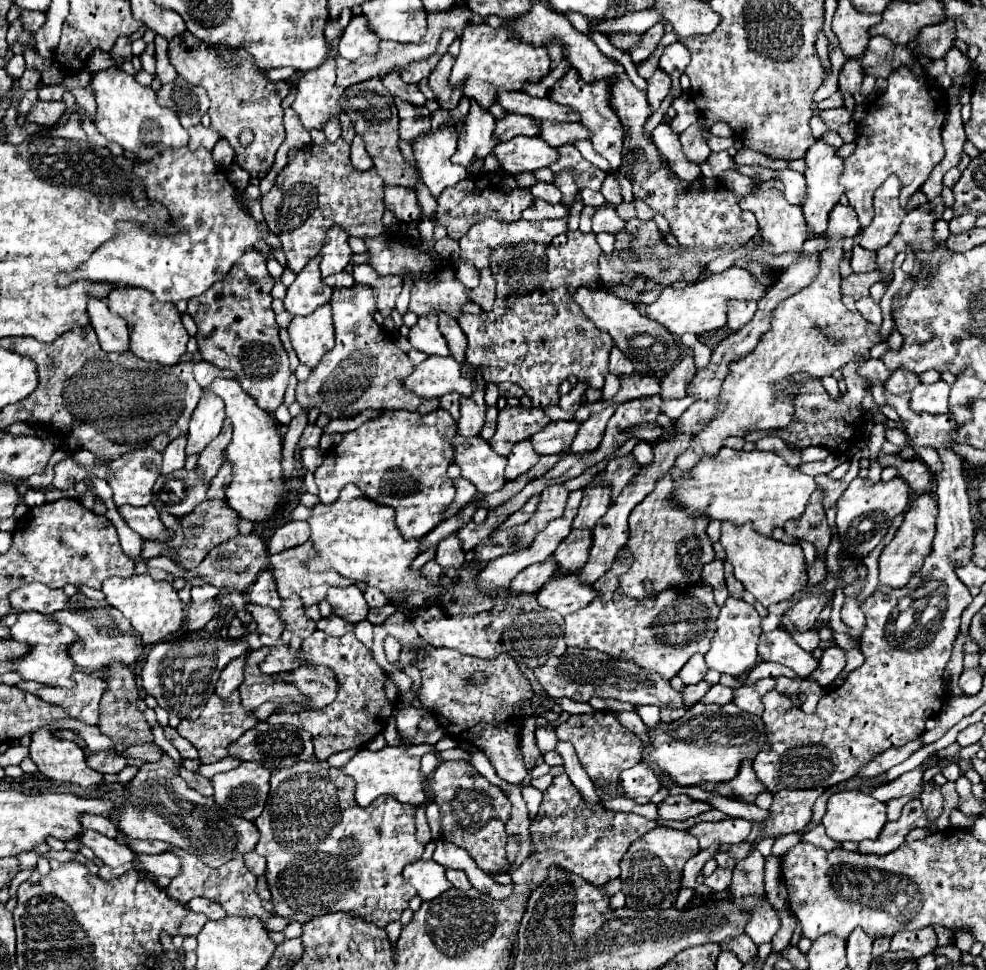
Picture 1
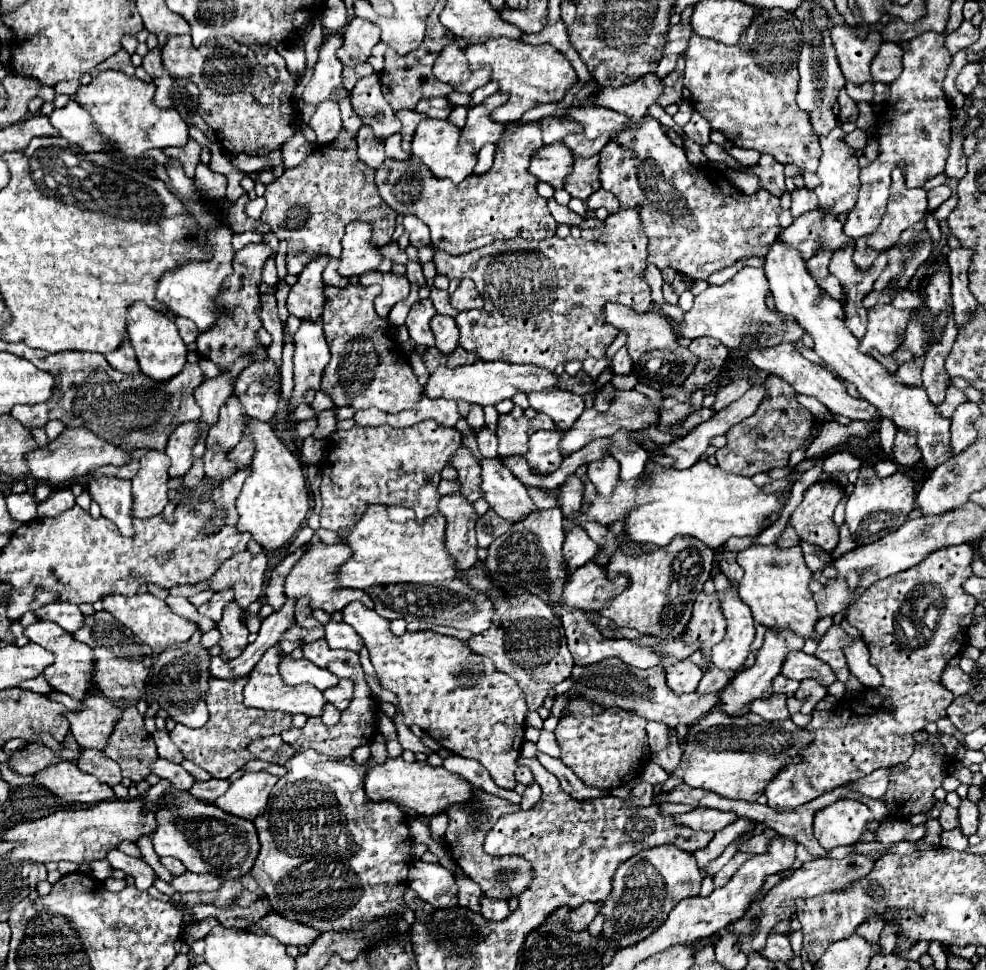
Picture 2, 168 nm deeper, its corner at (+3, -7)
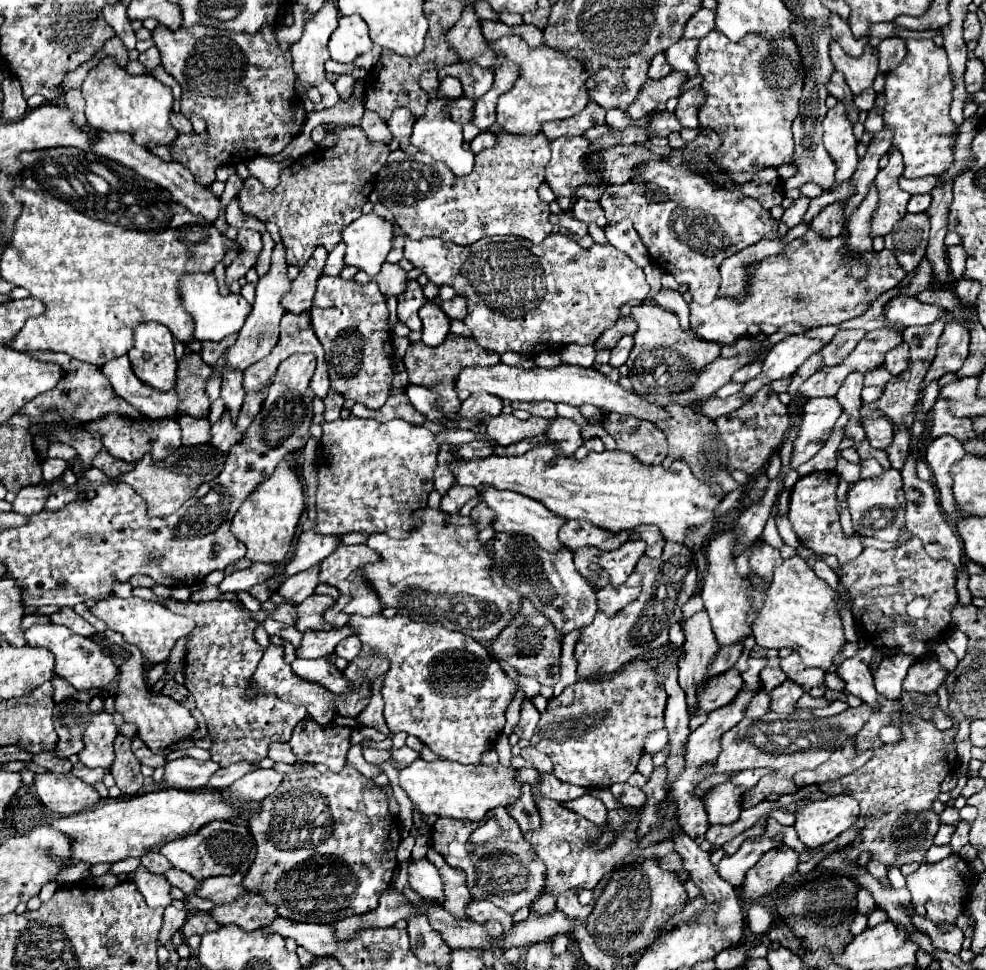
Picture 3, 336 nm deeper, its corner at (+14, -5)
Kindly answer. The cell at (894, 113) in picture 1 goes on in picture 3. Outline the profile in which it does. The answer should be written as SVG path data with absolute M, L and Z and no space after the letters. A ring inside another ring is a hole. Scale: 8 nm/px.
M906 40L908 54L902 64L886 74L886 110L884 110L884 124L894 130L892 146L896 146L906 164L906 178L922 178L922 176L940 176L948 170L954 162L954 132L956 124L950 118L950 104L952 104L952 72L948 70L948 56L942 48L938 48L932 40Z

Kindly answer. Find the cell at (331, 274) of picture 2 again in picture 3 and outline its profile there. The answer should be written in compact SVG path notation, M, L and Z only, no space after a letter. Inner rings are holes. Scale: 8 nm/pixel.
M340 242L340 244L328 254L328 260L326 260L326 266L324 266L324 274L338 276L342 268L344 268L344 242Z

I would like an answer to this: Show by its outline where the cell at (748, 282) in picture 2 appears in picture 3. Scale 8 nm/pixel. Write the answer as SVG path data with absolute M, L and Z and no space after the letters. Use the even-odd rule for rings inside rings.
M808 228L804 236L788 244L784 254L766 258L752 268L750 294L744 302L738 304L722 296L710 306L698 306L692 302L690 326L692 332L704 340L732 344L746 338L748 326L752 324L772 324L776 328L788 322L800 322L810 328L840 324L864 314L882 292L896 288L906 276L908 272L900 270L900 264L890 250L856 252L846 244L846 236L828 240Z

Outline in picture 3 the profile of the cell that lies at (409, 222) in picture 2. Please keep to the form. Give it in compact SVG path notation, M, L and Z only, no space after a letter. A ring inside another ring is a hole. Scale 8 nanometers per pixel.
M552 234L540 244L532 244L518 236L484 236L470 246L456 246L454 242L440 238L406 238L404 258L408 258L416 268L424 268L430 282L438 286L448 284L466 296L468 316L464 318L464 324L472 330L482 348L498 354L508 350L538 354L544 350L556 350L570 342L580 346L594 344L606 328L616 324L620 316L618 312L624 304L630 300L644 300L650 290L642 268L638 268L628 254L616 250L612 244L594 244L590 250L584 250L562 234Z

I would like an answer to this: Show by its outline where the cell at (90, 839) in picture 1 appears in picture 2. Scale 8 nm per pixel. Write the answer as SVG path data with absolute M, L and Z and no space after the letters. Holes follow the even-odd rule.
M111 848L111 852L107 852L105 858L109 860L111 868L119 868L119 870L123 870L127 876L133 876L133 878L135 878L135 886L137 886L139 890L147 890L147 888L153 884L153 880L155 880L155 872L153 872L151 866L149 866L145 860L141 860L141 858L131 858L131 856L119 852L117 848Z

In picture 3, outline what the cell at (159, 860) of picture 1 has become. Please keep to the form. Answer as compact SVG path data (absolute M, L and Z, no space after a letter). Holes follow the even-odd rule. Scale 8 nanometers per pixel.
M236 872L234 876L216 876L216 878L206 878L202 880L202 884L198 886L196 894L212 900L214 904L232 904L236 898L248 894L248 890L244 890L242 886L244 874Z

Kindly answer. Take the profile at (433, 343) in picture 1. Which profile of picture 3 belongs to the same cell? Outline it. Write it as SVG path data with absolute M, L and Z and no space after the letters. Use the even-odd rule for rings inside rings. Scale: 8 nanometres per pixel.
M410 280L406 292L398 296L398 318L410 328L410 330L422 330L422 322L418 318L418 310L426 304L426 296L422 292L422 286L418 280Z

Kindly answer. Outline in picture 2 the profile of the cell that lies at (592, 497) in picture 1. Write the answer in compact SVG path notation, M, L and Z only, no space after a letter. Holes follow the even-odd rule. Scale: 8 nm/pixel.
M607 454L605 460L591 462L587 466L587 476L595 484L599 496L611 496L619 478L619 462Z

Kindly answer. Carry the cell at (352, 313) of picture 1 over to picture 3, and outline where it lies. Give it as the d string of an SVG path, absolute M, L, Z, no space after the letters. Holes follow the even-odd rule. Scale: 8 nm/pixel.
M322 276L310 310L312 326L318 340L324 346L332 388L336 388L346 400L360 402L368 408L382 408L388 400L388 384L392 372L392 336L388 328L388 306L384 294L380 294L376 282L358 284L354 280L342 280L340 276Z

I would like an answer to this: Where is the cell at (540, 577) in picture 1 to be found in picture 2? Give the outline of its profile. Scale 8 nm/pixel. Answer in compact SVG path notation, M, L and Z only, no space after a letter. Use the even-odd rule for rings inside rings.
M579 526L571 528L563 542L563 562L567 564L565 572L571 574L575 572L575 568L589 562L595 556L597 548L599 546L585 534L585 530L581 530Z

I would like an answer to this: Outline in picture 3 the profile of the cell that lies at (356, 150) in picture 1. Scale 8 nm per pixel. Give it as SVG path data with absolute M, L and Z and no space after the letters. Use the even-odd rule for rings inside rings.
M366 112L362 118L362 130L366 132L368 138L372 138L374 142L384 142L390 144L392 134L388 130L388 124L376 114L376 112Z

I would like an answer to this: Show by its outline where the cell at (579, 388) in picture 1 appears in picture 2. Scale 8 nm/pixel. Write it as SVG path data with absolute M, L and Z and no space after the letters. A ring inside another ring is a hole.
M603 356L601 360L595 360L595 358L589 358L589 360L585 360L583 362L583 372L587 372L587 376L591 376L591 378L597 378L605 368L607 368L607 358Z

